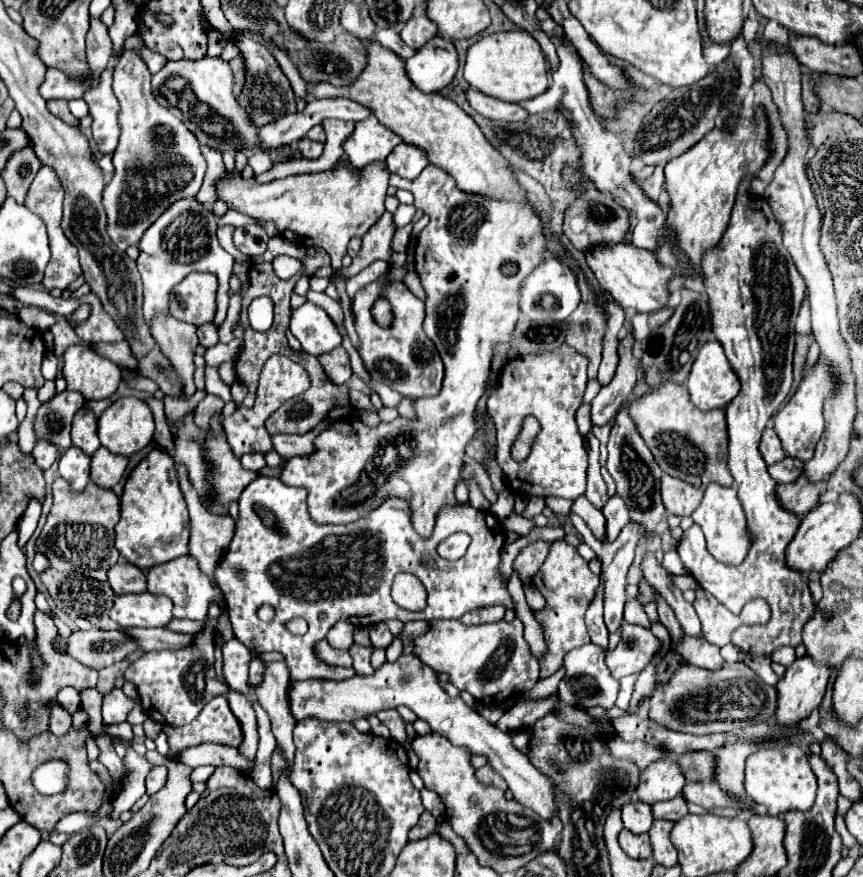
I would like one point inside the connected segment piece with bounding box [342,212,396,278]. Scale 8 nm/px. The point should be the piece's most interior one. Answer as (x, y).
(375, 244)

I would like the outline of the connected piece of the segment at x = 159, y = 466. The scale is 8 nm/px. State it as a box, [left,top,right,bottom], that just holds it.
[116,450,190,570]

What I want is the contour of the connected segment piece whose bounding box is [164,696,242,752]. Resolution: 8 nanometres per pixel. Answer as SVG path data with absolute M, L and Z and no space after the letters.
M224 696L212 698L196 716L196 720L184 728L164 728L170 742L170 752L190 748L192 744L218 742L226 746L242 744L242 728Z

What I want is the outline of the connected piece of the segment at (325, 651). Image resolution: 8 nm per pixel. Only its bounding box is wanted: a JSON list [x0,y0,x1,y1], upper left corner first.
[314,640,352,666]

